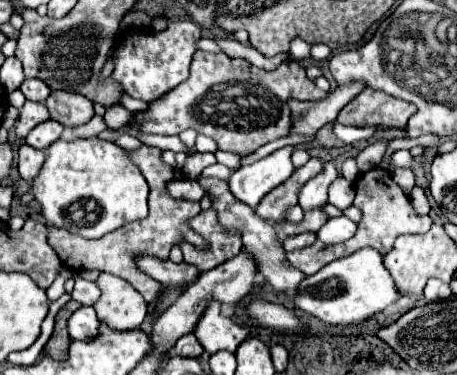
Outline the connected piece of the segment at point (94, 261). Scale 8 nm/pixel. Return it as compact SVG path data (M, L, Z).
M141 146L135 152L129 152L131 160L135 160L135 164L139 166L139 170L143 172L145 180L149 182L149 216L143 220L135 220L131 224L125 224L123 228L109 232L103 238L97 240L87 240L87 238L79 238L79 236L71 236L67 230L59 230L59 228L49 228L49 246L57 252L59 260L71 268L71 270L101 270L101 272L109 272L115 274L123 280L127 280L129 284L133 284L133 288L137 288L145 302L155 302L161 294L161 284L155 282L153 278L149 278L143 270L139 270L135 256L141 254L149 254L155 256L159 260L167 260L169 250L175 242L185 240L197 248L207 250L207 242L199 236L194 230L191 230L189 222L193 216L197 216L201 212L199 202L185 202L185 200L173 200L167 190L165 184L169 180L173 180L173 168L167 166L165 162L159 160L161 150L159 148L151 148L151 146Z

